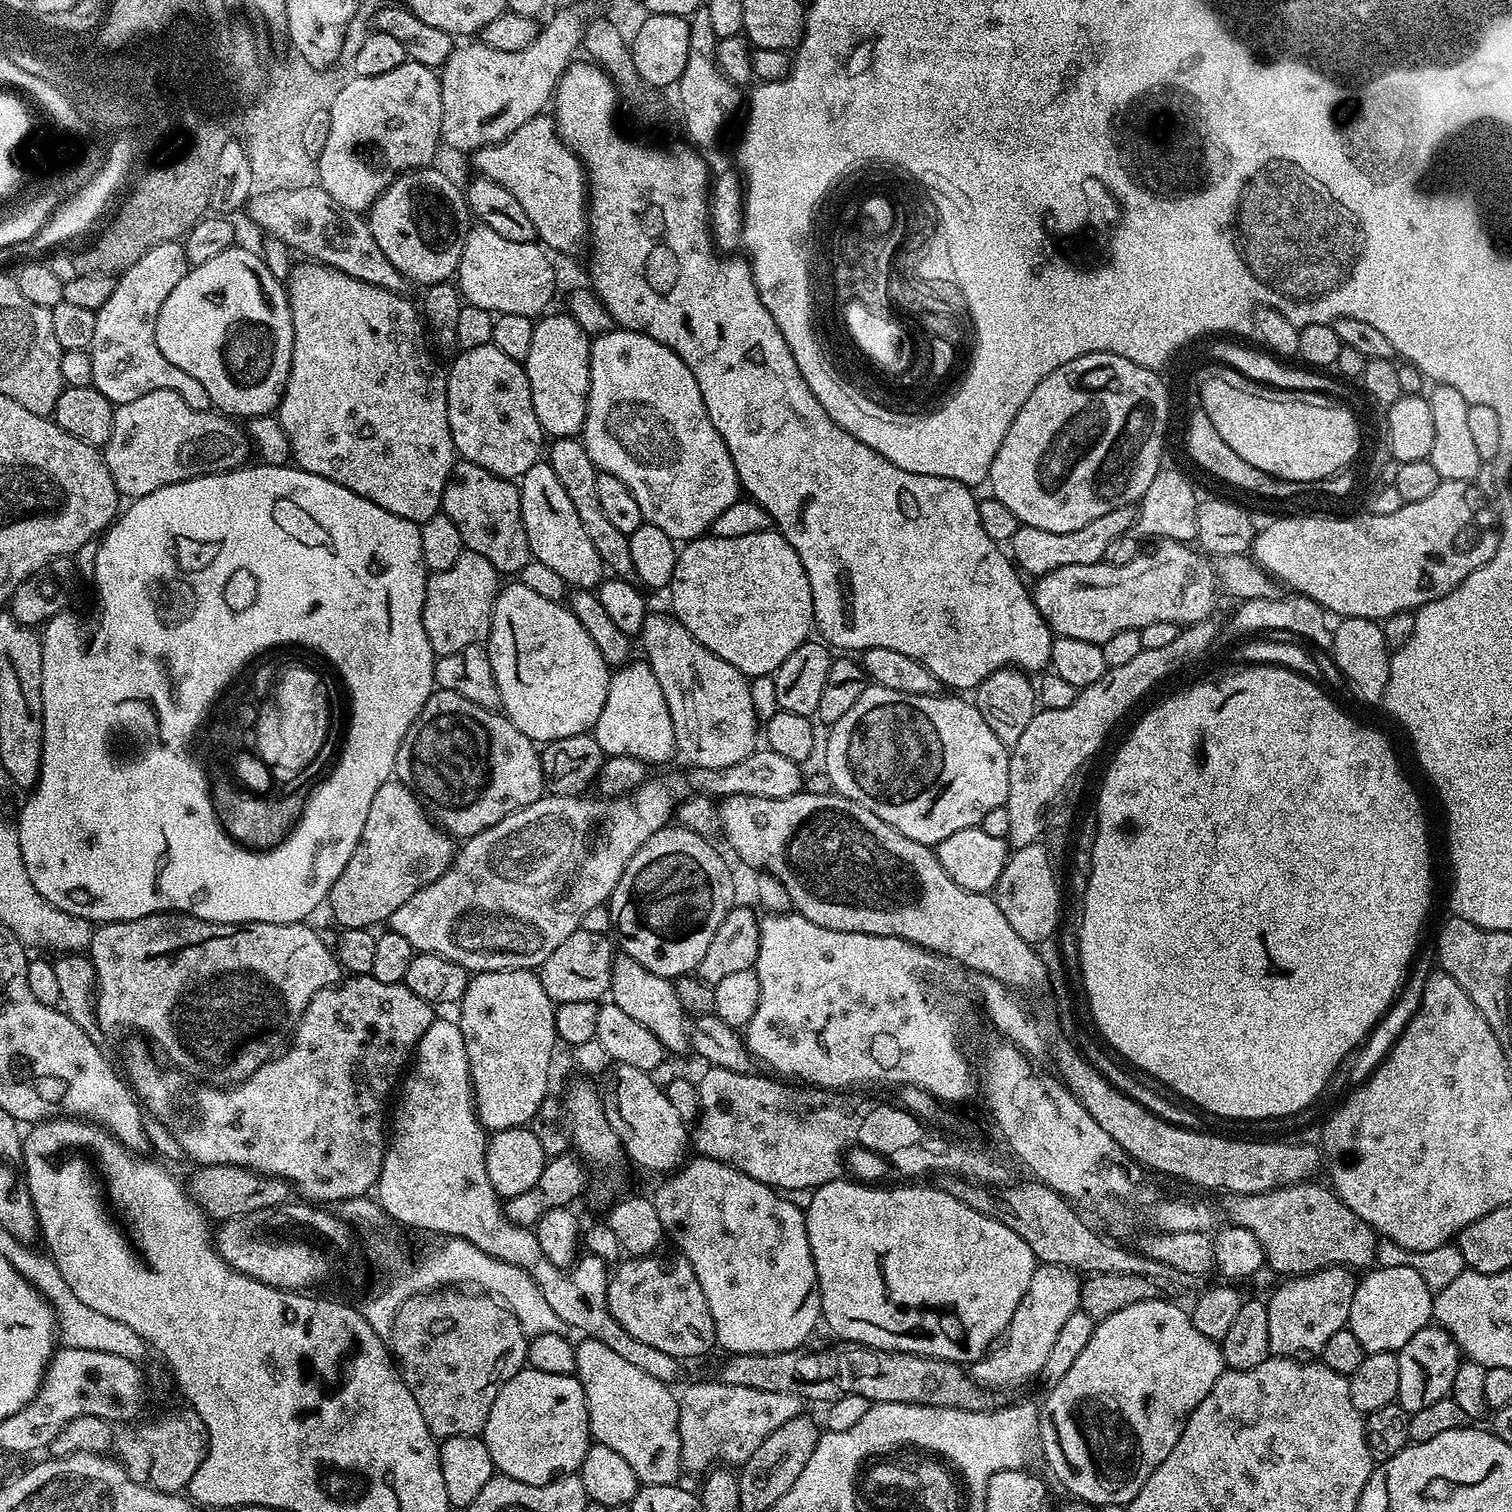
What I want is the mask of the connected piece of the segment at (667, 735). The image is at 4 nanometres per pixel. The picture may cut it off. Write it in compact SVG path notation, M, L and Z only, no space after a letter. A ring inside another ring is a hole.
M643 659L635 660L611 673L606 706L602 706L602 714L598 714L594 735L605 757L625 756L640 760L646 766L664 764L678 752L670 706L666 706L666 694L662 694L662 686L658 686L651 666Z

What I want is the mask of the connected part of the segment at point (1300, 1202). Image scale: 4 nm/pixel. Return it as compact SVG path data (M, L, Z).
M1305 1182L1287 1184L1253 1196L1229 1195L1224 1204L1233 1225L1250 1230L1262 1246L1267 1267L1281 1272L1281 1277L1302 1276L1320 1268L1343 1266L1368 1270L1377 1263L1378 1234L1354 1210L1340 1201L1331 1187Z

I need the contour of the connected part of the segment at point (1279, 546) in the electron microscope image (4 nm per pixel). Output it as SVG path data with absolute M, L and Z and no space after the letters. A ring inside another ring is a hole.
M1441 480L1438 490L1434 490L1434 494L1422 498L1422 502L1404 503L1394 514L1382 514L1381 516L1363 514L1364 516L1348 516L1345 520L1335 520L1332 516L1320 516L1321 514L1281 515L1279 518L1272 518L1276 520L1270 521L1265 528L1261 527L1257 531L1256 539L1252 541L1250 555L1273 580L1283 585L1285 589L1301 596L1310 597L1333 617L1353 616L1382 622L1396 612L1412 612L1424 604L1442 598L1447 592L1457 588L1474 570L1478 570L1478 566L1482 566L1486 562L1490 562L1490 558L1494 558L1494 550L1498 550L1500 537L1493 529L1491 532L1490 529L1484 528L1483 522L1476 517L1476 512L1472 509L1472 500L1468 497L1468 488L1469 485L1462 480Z

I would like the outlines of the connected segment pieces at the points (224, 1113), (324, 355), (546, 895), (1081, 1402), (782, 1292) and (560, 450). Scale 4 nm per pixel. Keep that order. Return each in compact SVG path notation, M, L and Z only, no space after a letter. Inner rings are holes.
M370 974L367 976L349 975L330 988L318 990L318 994L314 994L314 998L310 998L302 1018L296 1023L296 1030L292 1033L287 1047L275 1058L266 1061L254 1075L248 1076L241 1084L209 1086L203 1082L197 1083L193 1077L179 1070L164 1072L165 1065L157 1059L149 1041L144 1038L128 1038L132 1040L125 1042L122 1072L141 1105L149 1113L152 1111L166 1127L172 1128L177 1142L180 1143L181 1150L190 1159L197 1160L195 1162L197 1165L237 1164L243 1168L251 1168L253 1172L263 1172L266 1176L279 1176L280 1179L287 1180L295 1191L297 1188L304 1195L301 1197L305 1201L336 1200L335 1202L343 1202L352 1200L355 1196L368 1196L375 1189L376 1179L379 1178L382 1170L386 1147L386 1112L384 1116L384 1107L388 1104L388 1095L391 1092L393 1095L394 1089L397 1087L398 1077L405 1071L410 1057L415 1053L416 1043L420 1041L422 1034L426 1034L426 1030L432 1025L434 1019L434 1013L432 1012L434 1012L433 1005L428 1004L422 998L418 998L418 994L414 994L414 990L410 990L402 982L398 984L378 982L378 978L374 978Z
M312 262L307 265L298 265L293 270L292 277L286 280L288 309L292 311L294 326L294 346L290 358L290 374L286 378L286 386L278 409L278 419L282 430L286 430L295 467L306 470L310 474L318 474L322 478L330 478L330 482L338 482L338 486L346 486L346 490L354 490L354 494L382 506L382 510L390 510L390 514L398 514L398 518L413 520L418 525L424 524L441 511L448 475L458 462L458 453L454 446L454 438L450 434L448 378L445 369L443 367L440 369L432 361L433 353L426 339L421 313L417 305L415 308L410 301L404 300L408 298L399 292L382 290L373 284L355 280L326 264Z
M764 746L759 750L752 752L746 758L742 758L742 762L734 762L734 766L729 768L697 768L691 769L688 780L678 773L672 772L669 776L652 776L640 781L627 794L616 794L613 800L587 800L587 795L578 796L554 796L545 794L541 796L538 802L534 802L530 806L520 808L517 812L511 812L506 818L502 818L502 822L498 822L494 826L490 826L486 830L482 830L476 836L469 836L459 845L458 851L452 858L452 865L449 866L437 880L432 884L428 884L422 890L418 890L418 894L414 894L410 898L406 898L406 902L402 902L402 906L398 906L398 910L394 910L394 914L390 914L390 918L386 922L387 931L394 934L402 934L402 938L406 938L406 942L410 942L410 946L416 952L429 952L430 954L438 954L442 958L450 958L450 962L458 962L458 966L465 968L468 973L475 974L477 972L497 972L498 970L510 970L511 968L526 968L529 970L539 969L541 964L546 962L546 958L550 958L550 954L554 954L554 950L558 950L558 946L562 946L562 942L566 942L566 938L570 938L570 934L574 934L580 927L582 918L586 918L589 910L594 910L594 906L599 904L607 904L612 898L612 891L618 886L618 878L622 878L622 874L626 870L626 866L630 862L630 858L634 858L634 854L639 848L650 839L660 828L669 827L671 818L679 809L680 805L688 799L690 789L693 793L709 798L723 798L726 796L737 796L738 794L746 794L747 796L761 796L762 798L790 798L796 792L801 791L800 784L801 765L790 762L790 758L785 758L782 754L778 754L773 748Z
M1153 1298L1134 1302L1134 1306L1126 1306L1114 1314L1110 1314L1106 1319L1097 1323L1094 1334L1090 1334L1090 1343L1086 1345L1086 1350L1082 1350L1082 1354L1078 1354L1074 1366L1070 1366L1070 1370L1066 1370L1065 1376L1057 1384L1051 1385L1047 1389L1049 1392L1048 1397L1044 1400L1044 1408L1042 1404L1039 1409L1038 1444L1040 1440L1040 1448L1044 1451L1044 1460L1048 1463L1049 1470L1056 1475L1057 1482L1072 1495L1069 1497L1075 1498L1077 1501L1093 1506L1128 1504L1138 1494L1138 1490L1142 1490L1146 1478L1150 1478L1150 1474L1154 1474L1154 1470L1158 1470L1158 1466L1162 1466L1162 1462L1166 1462L1166 1454L1170 1454L1174 1450L1174 1442L1178 1442L1190 1414L1196 1409L1198 1402L1202 1402L1202 1398L1206 1398L1206 1394L1210 1394L1214 1382L1218 1382L1218 1378L1225 1370L1226 1365L1224 1356L1220 1352L1220 1344L1206 1338L1206 1334L1201 1334L1194 1327L1191 1315L1185 1309L1183 1312L1178 1305L1171 1304L1168 1300Z
M697 1155L696 1160L689 1159L687 1163L679 1167L671 1174L665 1175L664 1180L656 1188L656 1193L651 1193L650 1199L654 1210L658 1210L658 1218L662 1222L667 1239L673 1240L677 1244L679 1255L685 1256L690 1262L690 1266L694 1270L694 1274L698 1278L698 1286L702 1286L702 1294L706 1294L706 1306L710 1306L710 1318L714 1318L714 1330L716 1331L716 1343L722 1349L725 1348L725 1353L728 1354L778 1354L779 1352L794 1352L808 1340L808 1335L816 1328L816 1323L819 1325L822 1320L822 1313L820 1311L820 1283L818 1282L818 1274L816 1273L816 1267L814 1266L814 1258L810 1254L810 1242L808 1241L808 1235L806 1234L806 1222L804 1221L804 1209L794 1206L794 1202L790 1202L783 1196L777 1189L766 1186L762 1182L758 1182L754 1178L750 1178L746 1174L742 1174L737 1168L731 1168L728 1164L723 1164L717 1160L711 1160L702 1155Z
M574 436L553 439L546 448L546 463L552 467L554 474L558 474L558 482L562 482L570 502L574 502L574 510L578 510L582 530L586 530L590 542L594 542L594 550L598 550L598 558L602 558L605 569L620 578L631 577L634 573L634 562L630 559L628 536L608 521L598 503L598 470L584 448L583 439Z

